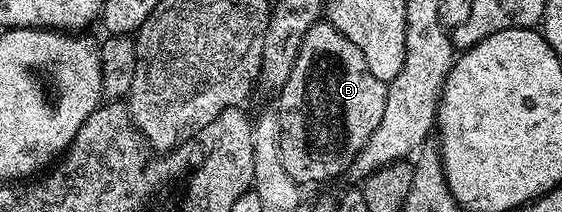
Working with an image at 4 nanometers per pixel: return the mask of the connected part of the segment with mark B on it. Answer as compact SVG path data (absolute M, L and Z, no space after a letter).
M329 21L312 25L301 41L299 56L293 65L293 73L289 73L289 81L285 81L283 88L277 92L277 114L281 125L279 152L285 173L289 173L289 177L300 185L326 184L338 180L335 178L354 164L369 137L373 137L377 125L381 125L381 117L385 117L386 96L387 84L369 73L369 65L365 65L361 49L357 49L349 37L342 35Z

